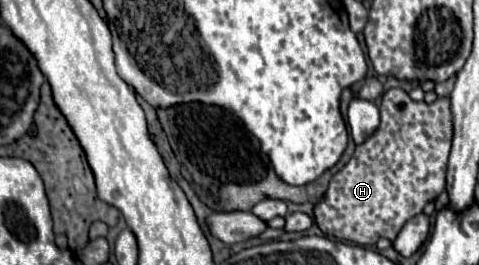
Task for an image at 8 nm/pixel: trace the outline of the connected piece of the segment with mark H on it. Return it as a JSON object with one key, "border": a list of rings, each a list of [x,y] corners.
{"border":[[[389,89],[381,97],[379,111],[379,127],[361,145],[355,147],[353,157],[341,171],[333,175],[327,191],[313,211],[317,227],[327,237],[351,241],[365,247],[373,247],[381,237],[393,241],[405,221],[419,215],[427,203],[435,201],[441,195],[441,191],[445,189],[447,161],[453,141],[453,113],[449,97],[437,97],[433,103],[425,103],[413,101],[403,89]]]}

